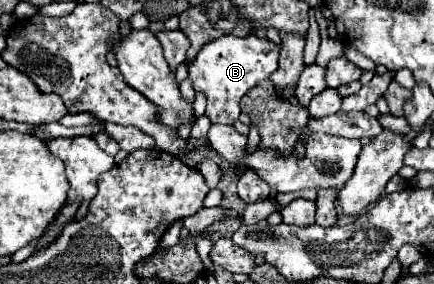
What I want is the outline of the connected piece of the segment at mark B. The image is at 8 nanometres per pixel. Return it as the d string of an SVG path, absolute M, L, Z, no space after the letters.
M222 35L220 39L208 41L192 59L186 63L188 79L194 85L196 93L206 95L208 105L208 119L212 123L234 125L240 117L240 99L258 83L268 79L278 69L278 55L280 47L272 41L258 39L256 35L248 37L234 37Z

